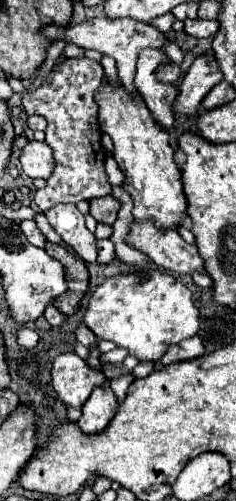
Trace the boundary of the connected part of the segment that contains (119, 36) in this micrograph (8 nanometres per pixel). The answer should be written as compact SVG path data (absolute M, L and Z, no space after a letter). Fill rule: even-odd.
M92 18L92 20L84 20L78 24L68 24L68 26L58 26L58 24L48 24L42 28L42 32L46 34L48 40L56 42L56 40L64 40L70 44L76 44L80 48L92 48L98 50L102 54L108 54L116 60L118 64L118 78L122 82L122 86L131 94L137 94L137 90L132 82L134 78L134 70L136 70L136 58L144 48L164 48L166 44L166 36L162 32L158 32L154 26L144 24L144 22L136 22L132 18L118 18L118 20L110 20L110 18Z

